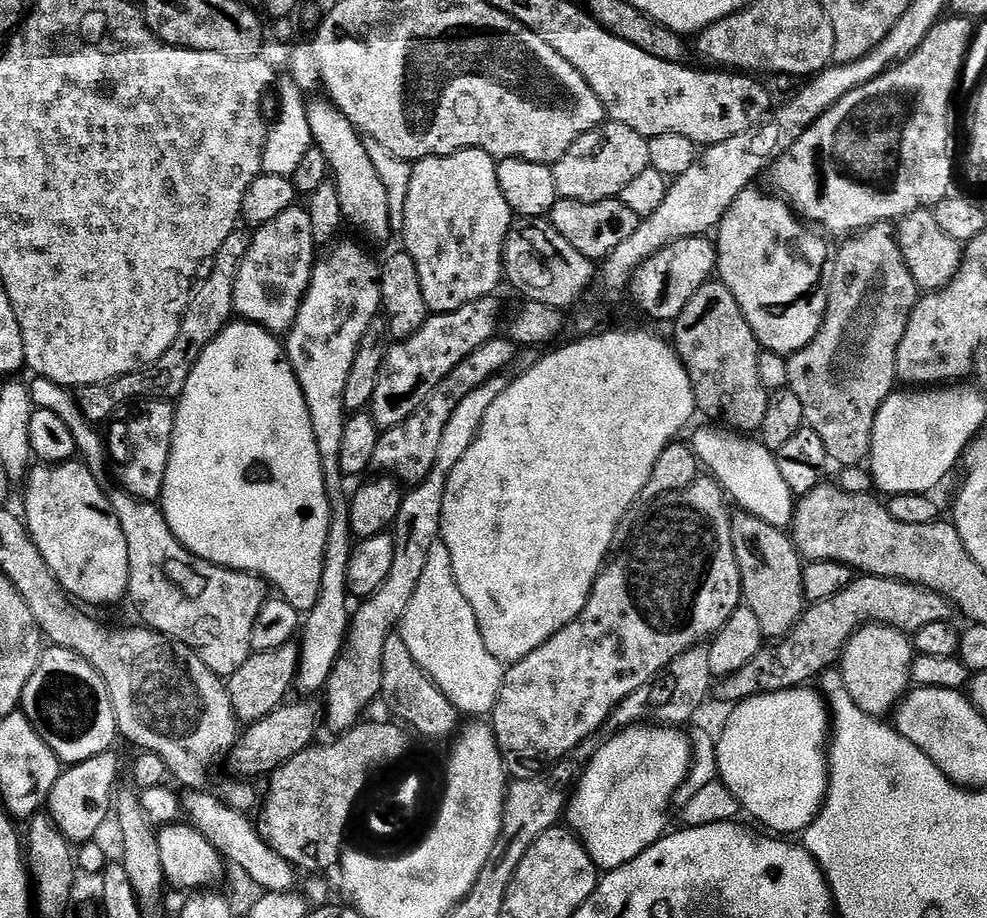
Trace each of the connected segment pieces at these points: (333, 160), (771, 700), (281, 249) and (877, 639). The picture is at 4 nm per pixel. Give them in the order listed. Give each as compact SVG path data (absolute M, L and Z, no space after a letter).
M324 98L308 104L307 121L310 122L312 141L326 156L333 183L338 190L345 221L366 235L384 240L392 234L390 206L386 186L370 160L367 143L336 105Z
M812 686L799 688L787 688L781 692L767 692L761 696L752 696L748 700L741 700L731 709L732 717L724 728L724 733L718 736L716 741L718 780L730 790L745 813L747 811L760 824L765 824L765 829L776 834L788 834L784 832L796 832L802 834L816 820L824 799L828 797L828 749L830 747L830 709L821 693Z
M297 206L278 214L278 218L271 220L269 224L259 225L258 231L252 236L252 245L238 270L238 278L234 286L234 302L236 303L236 312L243 317L245 321L249 318L258 318L264 320L266 326L280 326L294 314L294 304L296 300L288 300L290 306L288 312L282 316L272 314L272 302L276 302L278 288L272 286L272 282L280 284L288 280L290 272L288 270L312 270L313 264L318 259L318 245L312 240L312 231L310 230L310 214L303 207Z
M868 624L860 628L844 647L844 652L838 661L838 671L842 674L845 684L848 686L850 698L857 704L867 716L884 718L897 707L908 695L912 681L912 663L914 659L914 644L909 633L899 632L897 628L891 628L888 624Z

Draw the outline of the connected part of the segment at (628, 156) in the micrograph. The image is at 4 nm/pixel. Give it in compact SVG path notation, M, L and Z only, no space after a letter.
M611 122L600 124L594 130L582 134L574 146L562 154L560 161L551 165L557 197L574 202L617 199L632 179L638 178L642 170L650 167L648 141L649 137L638 134L638 130Z

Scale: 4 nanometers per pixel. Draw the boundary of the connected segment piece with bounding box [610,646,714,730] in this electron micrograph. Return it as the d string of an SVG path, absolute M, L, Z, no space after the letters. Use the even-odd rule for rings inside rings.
M697 646L674 658L666 671L646 686L634 690L630 698L623 700L612 711L610 724L616 730L633 726L684 726L697 719L696 711L707 702L708 696L710 700L713 692L714 677L710 670L708 649Z

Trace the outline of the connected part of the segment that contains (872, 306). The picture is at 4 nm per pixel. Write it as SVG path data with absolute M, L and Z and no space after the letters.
M891 223L876 224L872 228L866 228L862 232L857 232L845 239L840 249L835 249L834 263L830 268L830 275L826 280L828 289L828 309L824 315L822 326L818 330L818 334L808 343L802 350L795 352L793 356L788 357L788 388L798 396L802 402L802 410L804 411L804 423L807 427L813 428L816 433L821 436L822 443L825 444L828 451L829 461L845 464L846 467L852 468L855 464L860 464L869 459L872 450L872 435L874 434L874 422L878 418L878 410L886 402L886 398L892 395L897 387L896 378L896 355L898 354L898 344L902 342L902 336L906 334L906 326L912 311L916 308L918 299L918 289L914 278L910 274L910 270L904 261L904 255L900 249L900 241L897 233L894 231Z

